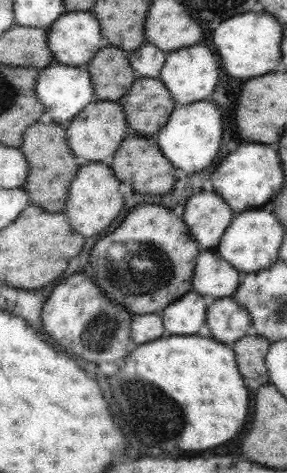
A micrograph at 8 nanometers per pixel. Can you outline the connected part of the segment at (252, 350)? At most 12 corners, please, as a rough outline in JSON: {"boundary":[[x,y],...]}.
{"boundary":[[250,333],[230,345],[242,380],[269,384],[269,340]]}

